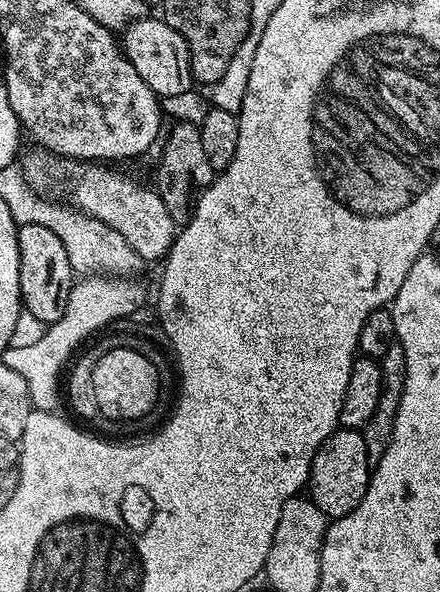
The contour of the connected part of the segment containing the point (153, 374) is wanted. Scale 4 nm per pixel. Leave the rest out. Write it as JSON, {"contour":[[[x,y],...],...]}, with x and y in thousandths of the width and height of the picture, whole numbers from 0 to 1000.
{"contour":[[[314,588],[259,590],[211,620],[202,671],[252,711],[316,711],[361,677],[361,637],[364,625],[332,595]]]}

